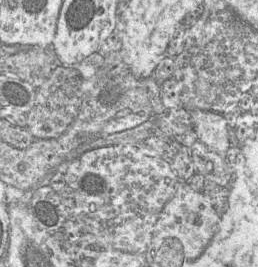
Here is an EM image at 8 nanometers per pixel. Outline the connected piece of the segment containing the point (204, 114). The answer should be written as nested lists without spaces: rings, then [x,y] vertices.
[[[189,111],[198,141],[222,156],[230,147],[228,124],[223,114],[213,111]]]

